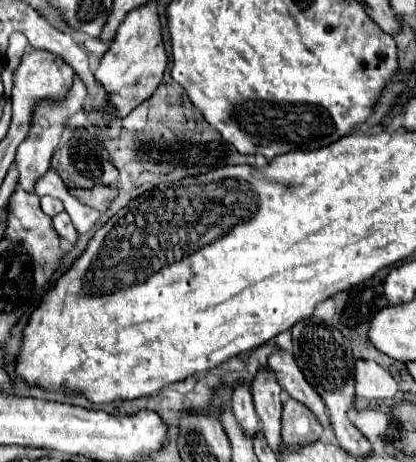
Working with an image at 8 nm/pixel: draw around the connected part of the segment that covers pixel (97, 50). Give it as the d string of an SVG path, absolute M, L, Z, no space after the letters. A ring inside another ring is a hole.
M87 38L85 44L83 44L83 48L89 52L89 56L91 56L93 60L101 58L101 56L107 52L109 46L111 46L111 42L101 42L99 38Z

